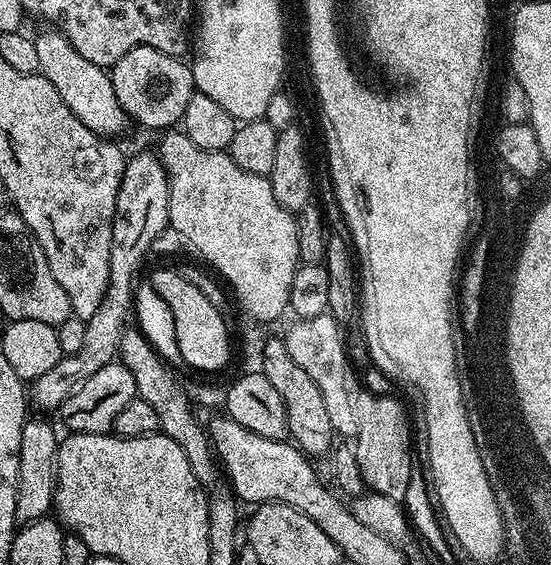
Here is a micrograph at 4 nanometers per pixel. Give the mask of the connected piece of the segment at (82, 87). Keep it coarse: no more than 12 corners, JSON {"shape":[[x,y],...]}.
{"shape":[[56,29],[36,32],[40,74],[102,137],[127,124],[110,72]]}

